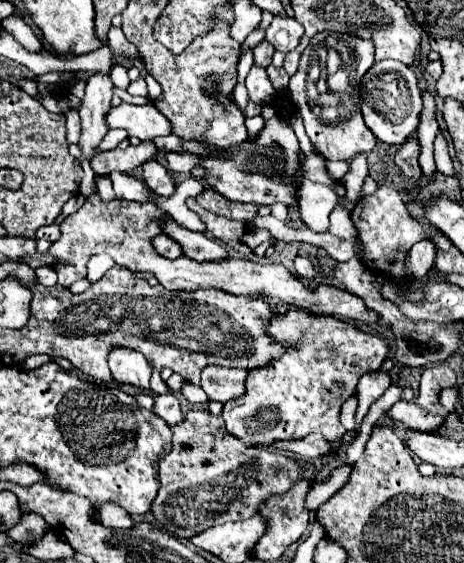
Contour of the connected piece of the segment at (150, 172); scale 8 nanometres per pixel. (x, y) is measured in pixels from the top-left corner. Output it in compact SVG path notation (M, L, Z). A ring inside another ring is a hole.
M149 163L149 165L141 165L141 171L143 171L143 179L145 183L159 195L163 197L169 197L175 193L175 185L173 181L169 179L167 175L167 169L161 165L161 163Z

